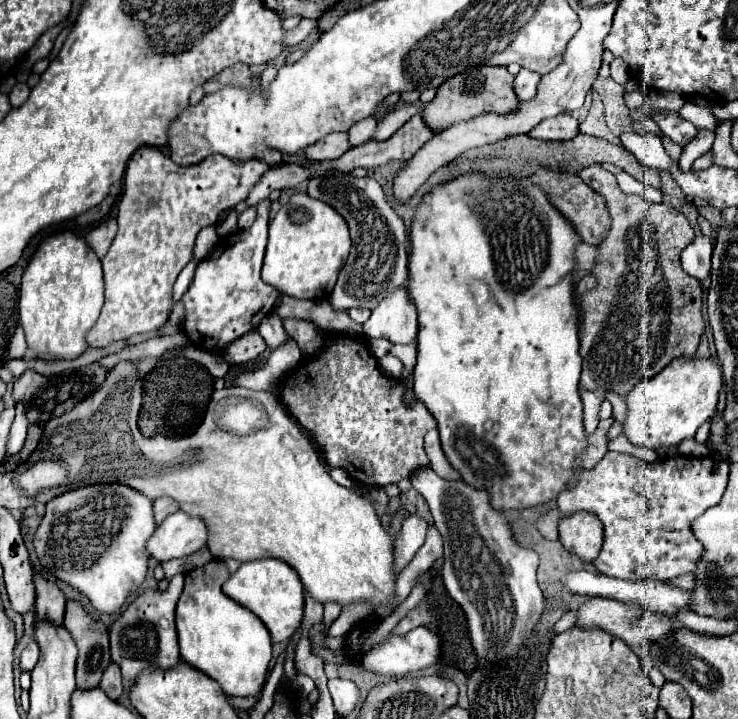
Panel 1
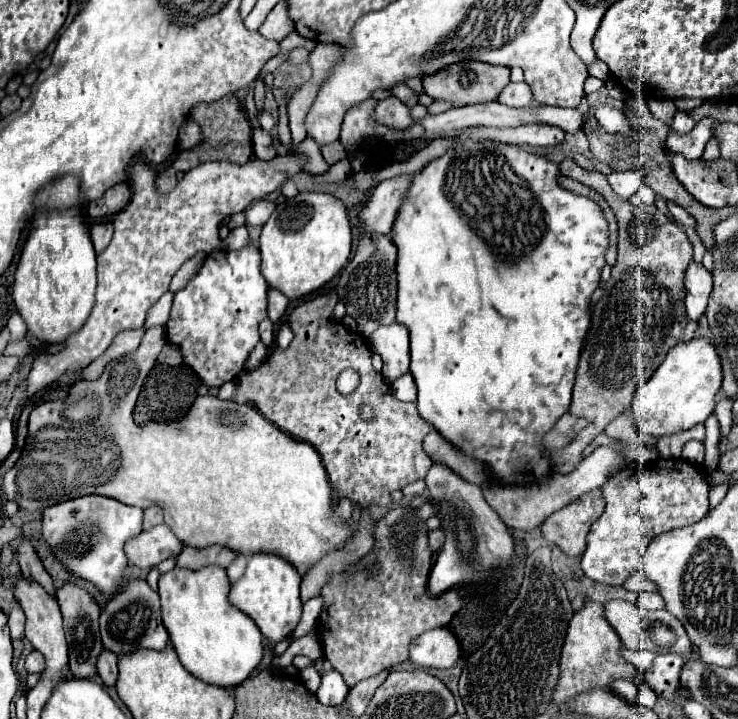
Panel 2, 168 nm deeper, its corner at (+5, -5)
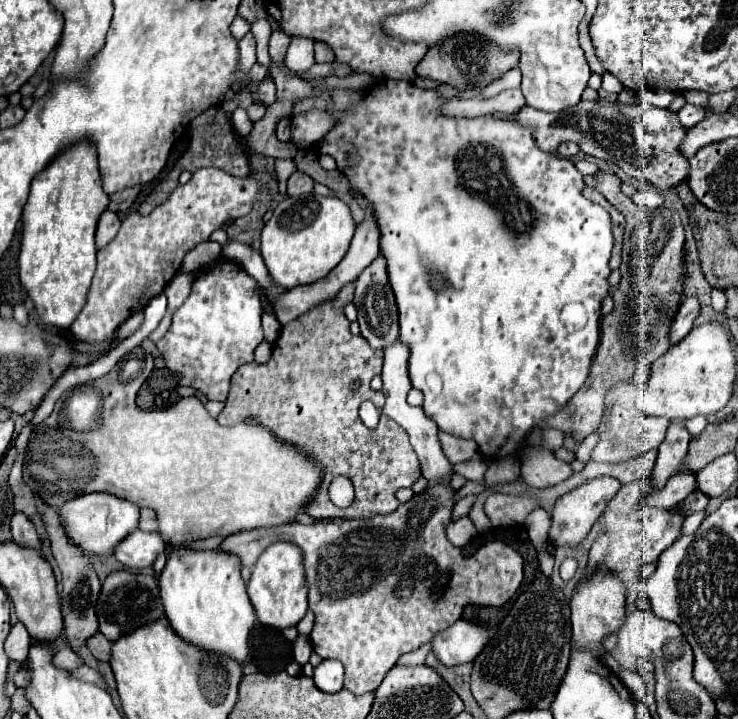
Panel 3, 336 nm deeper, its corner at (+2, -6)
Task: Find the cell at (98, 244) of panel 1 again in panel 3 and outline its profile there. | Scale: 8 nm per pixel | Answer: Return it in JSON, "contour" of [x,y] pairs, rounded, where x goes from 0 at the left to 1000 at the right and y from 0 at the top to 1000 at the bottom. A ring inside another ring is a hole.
{"contour":[[[141,295],[133,306],[133,317],[130,317],[130,345],[141,345],[146,337],[154,334],[154,328],[160,325],[163,317],[163,306],[154,295]]]}

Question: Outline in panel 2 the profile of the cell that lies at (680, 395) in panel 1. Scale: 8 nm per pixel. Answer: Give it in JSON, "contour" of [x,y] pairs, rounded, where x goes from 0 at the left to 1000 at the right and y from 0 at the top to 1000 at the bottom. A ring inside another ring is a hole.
{"contour":[[[939,469],[936,474],[915,480],[890,510],[890,519],[860,544],[852,577],[866,591],[869,602],[885,608],[931,599],[944,588],[955,588],[966,574],[977,527],[977,502],[969,483],[955,469]]]}

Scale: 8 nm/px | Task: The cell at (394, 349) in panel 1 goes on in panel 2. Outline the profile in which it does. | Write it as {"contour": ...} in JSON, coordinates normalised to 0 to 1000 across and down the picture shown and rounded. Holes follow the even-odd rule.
{"contour":[[[551,519],[543,530],[535,530],[530,535],[533,541],[533,549],[541,555],[541,558],[549,558],[549,561],[562,561],[565,555],[565,538],[562,538],[562,530],[560,524]]]}

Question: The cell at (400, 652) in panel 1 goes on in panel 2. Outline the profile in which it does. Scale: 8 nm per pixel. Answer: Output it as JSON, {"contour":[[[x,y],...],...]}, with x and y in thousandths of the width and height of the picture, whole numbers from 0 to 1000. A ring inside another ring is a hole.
{"contour":[[[584,875],[568,883],[557,894],[557,914],[554,919],[565,928],[589,928],[589,930],[608,930],[625,914],[625,897],[619,886],[606,875]]]}

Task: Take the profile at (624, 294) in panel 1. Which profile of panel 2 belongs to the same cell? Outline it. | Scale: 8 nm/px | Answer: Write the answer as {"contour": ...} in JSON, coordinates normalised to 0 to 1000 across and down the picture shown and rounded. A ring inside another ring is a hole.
{"contour":[[[763,221],[760,224],[760,241],[782,249],[793,257],[798,257],[801,263],[806,263],[809,268],[814,268],[820,274],[820,280],[825,282],[825,288],[831,291],[836,310],[839,310],[839,355],[836,355],[836,366],[828,377],[828,388],[820,394],[820,408],[814,413],[814,419],[806,424],[804,430],[804,444],[801,444],[801,458],[798,458],[798,469],[793,471],[790,480],[790,491],[787,491],[787,502],[785,502],[785,513],[782,513],[782,527],[779,527],[779,544],[776,544],[776,555],[774,555],[774,566],[771,574],[779,580],[790,580],[795,583],[795,594],[787,597],[782,602],[782,608],[760,622],[752,624],[747,630],[747,652],[755,658],[771,658],[776,650],[782,650],[782,644],[790,638],[790,624],[801,616],[801,611],[812,602],[820,599],[820,594],[836,580],[841,577],[852,563],[855,563],[855,552],[860,547],[860,541],[874,533],[888,513],[896,508],[896,502],[901,499],[904,488],[925,474],[934,474],[942,466],[944,449],[934,446],[928,441],[928,427],[925,427],[925,413],[928,413],[928,377],[934,371],[934,366],[939,363],[939,341],[931,332],[928,321],[901,296],[896,296],[890,288],[860,288],[855,280],[839,274],[831,268],[831,263],[822,255],[822,246],[804,238],[790,238],[776,221]]]}

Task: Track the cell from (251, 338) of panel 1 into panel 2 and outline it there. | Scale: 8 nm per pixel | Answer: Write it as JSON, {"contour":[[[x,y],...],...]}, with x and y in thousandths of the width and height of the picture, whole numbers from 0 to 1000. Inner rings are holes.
{"contour":[[[348,480],[343,488],[340,488],[340,494],[337,494],[337,499],[335,499],[335,505],[332,505],[332,513],[346,513],[348,508],[354,508],[356,502],[359,502],[359,497],[362,497],[362,483],[359,480]]]}

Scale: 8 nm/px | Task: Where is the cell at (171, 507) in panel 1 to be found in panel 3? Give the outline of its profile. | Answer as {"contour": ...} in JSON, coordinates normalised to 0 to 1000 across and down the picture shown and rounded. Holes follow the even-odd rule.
{"contour":[[[192,707],[190,737],[195,737],[195,740],[209,740],[209,737],[214,737],[214,720],[211,720],[211,712],[209,712],[206,707]]]}

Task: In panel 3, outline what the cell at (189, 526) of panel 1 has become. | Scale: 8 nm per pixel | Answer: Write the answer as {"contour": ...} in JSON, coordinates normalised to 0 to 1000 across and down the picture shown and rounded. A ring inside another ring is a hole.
{"contour":[[[182,737],[157,759],[154,776],[173,790],[201,790],[225,765],[228,762],[217,740]]]}

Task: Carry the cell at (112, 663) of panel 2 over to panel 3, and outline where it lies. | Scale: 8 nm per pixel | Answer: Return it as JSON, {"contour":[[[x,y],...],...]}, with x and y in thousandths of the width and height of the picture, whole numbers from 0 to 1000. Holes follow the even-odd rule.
{"contour":[[[136,879],[127,882],[119,890],[119,904],[125,907],[125,912],[136,921],[149,921],[149,904],[152,904],[152,893],[146,893]]]}

